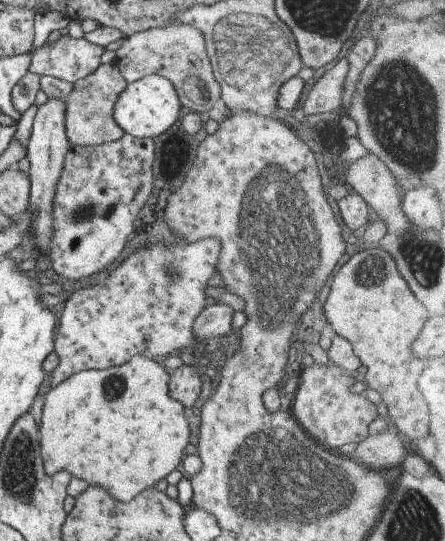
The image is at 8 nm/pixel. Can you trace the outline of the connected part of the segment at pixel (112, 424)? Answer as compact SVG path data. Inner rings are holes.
M135 355L129 362L103 370L84 370L63 380L45 394L39 427L39 446L47 476L67 470L71 478L81 478L89 486L101 486L127 504L140 492L155 486L175 469L181 468L191 428L185 406L169 394L170 373L165 365Z

